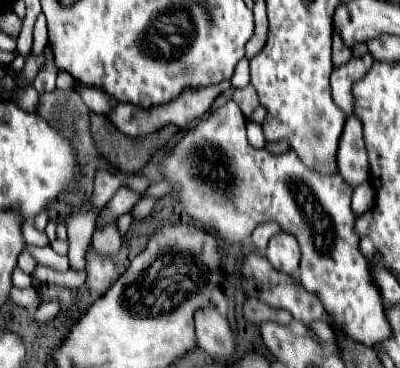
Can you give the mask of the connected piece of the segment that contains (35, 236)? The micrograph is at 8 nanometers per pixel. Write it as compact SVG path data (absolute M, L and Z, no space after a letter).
M23 221L22 234L27 244L39 247L46 247L49 245L49 240L46 234L36 230L31 222Z

